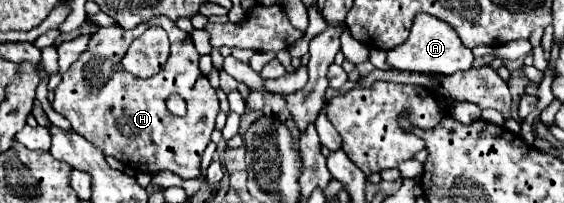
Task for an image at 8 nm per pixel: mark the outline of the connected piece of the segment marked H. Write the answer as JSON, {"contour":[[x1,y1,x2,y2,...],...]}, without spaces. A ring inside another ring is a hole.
{"contour":[[159,16,133,30,121,30,121,26,99,28,91,36,87,50,63,74,61,84,55,88,53,108,71,122,77,134,101,148,105,156,113,156,137,172,153,174,169,170,187,180,199,176,201,154,211,140,219,114,219,98,199,70,199,52,191,36,179,30,169,18],[151,26,161,26,167,32,171,58,159,74,147,80,133,78,133,74,123,70,121,58,133,38,139,38],[171,94,179,94,187,102,187,114,183,118,167,110,165,102]]}

